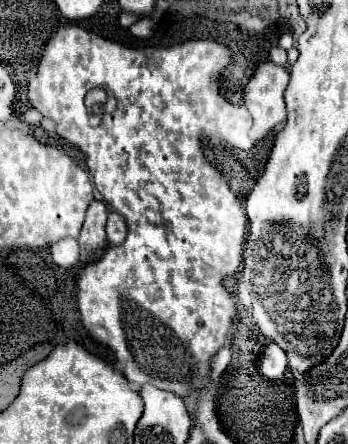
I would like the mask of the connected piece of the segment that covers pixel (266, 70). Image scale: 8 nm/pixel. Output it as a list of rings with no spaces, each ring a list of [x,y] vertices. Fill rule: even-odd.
[[[263,62],[255,70],[253,78],[245,88],[245,108],[253,118],[251,138],[265,138],[277,124],[285,122],[285,94],[287,88],[287,70],[273,64]]]

